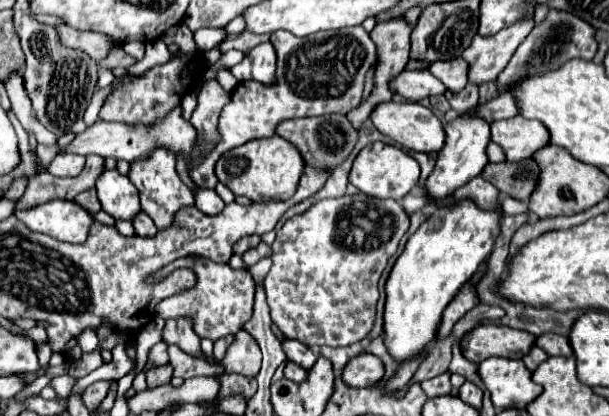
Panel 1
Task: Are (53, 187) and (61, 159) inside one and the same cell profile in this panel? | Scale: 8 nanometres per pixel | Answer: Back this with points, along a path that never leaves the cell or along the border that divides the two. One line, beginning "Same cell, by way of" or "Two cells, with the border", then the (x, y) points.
Two cells, with the border (46, 171), (49, 171), (51, 174), (53, 174), (53, 176), (58, 177), (77, 177), (84, 170), (86, 164), (86, 157)

